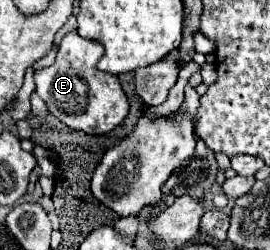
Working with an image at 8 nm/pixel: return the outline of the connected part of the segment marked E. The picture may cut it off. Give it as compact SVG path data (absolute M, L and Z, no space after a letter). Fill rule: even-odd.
M70 31L60 41L60 49L54 65L38 69L34 73L36 93L48 105L48 111L66 123L70 129L84 131L90 135L102 135L112 131L128 115L128 99L122 91L118 77L112 73L102 73L96 65L102 57L102 45L98 41L86 41L78 31ZM86 83L86 97L84 97Z

